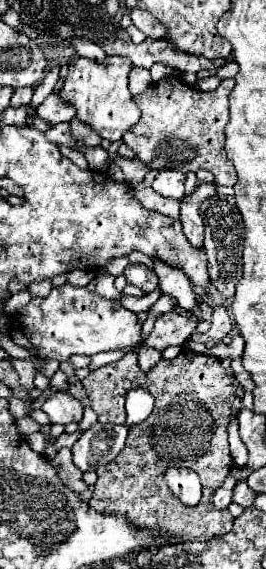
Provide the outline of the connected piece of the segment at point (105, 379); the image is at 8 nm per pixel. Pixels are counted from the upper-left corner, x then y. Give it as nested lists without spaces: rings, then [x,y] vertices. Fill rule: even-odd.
[[[184,348],[174,362],[172,360],[160,360],[148,374],[142,374],[138,368],[138,354],[130,352],[122,360],[102,366],[98,370],[92,370],[84,380],[84,390],[88,392],[92,400],[92,410],[98,416],[98,422],[102,424],[124,424],[126,410],[124,410],[124,398],[128,390],[132,388],[144,388],[154,396],[154,410],[152,414],[140,422],[130,426],[126,446],[122,452],[108,462],[106,466],[100,466],[96,470],[98,480],[94,486],[93,496],[89,502],[91,508],[103,514],[124,514],[132,524],[140,524],[140,528],[152,528],[160,530],[162,534],[180,534],[180,542],[186,540],[210,540],[214,536],[220,536],[228,530],[232,530],[234,516],[228,510],[216,510],[212,506],[212,494],[224,484],[226,476],[232,470],[232,454],[228,448],[228,422],[232,420],[232,408],[228,404],[230,394],[244,394],[244,388],[238,384],[234,374],[226,372],[220,364],[220,360],[212,354],[196,354],[188,348]],[[168,468],[192,468],[202,480],[202,500],[198,506],[188,508],[180,500],[174,498],[170,488],[164,482],[164,472]]]

